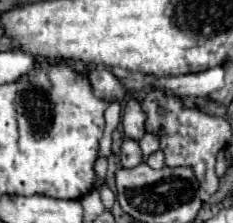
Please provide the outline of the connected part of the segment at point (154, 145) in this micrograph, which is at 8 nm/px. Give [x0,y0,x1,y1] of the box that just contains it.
[139,133,159,157]

